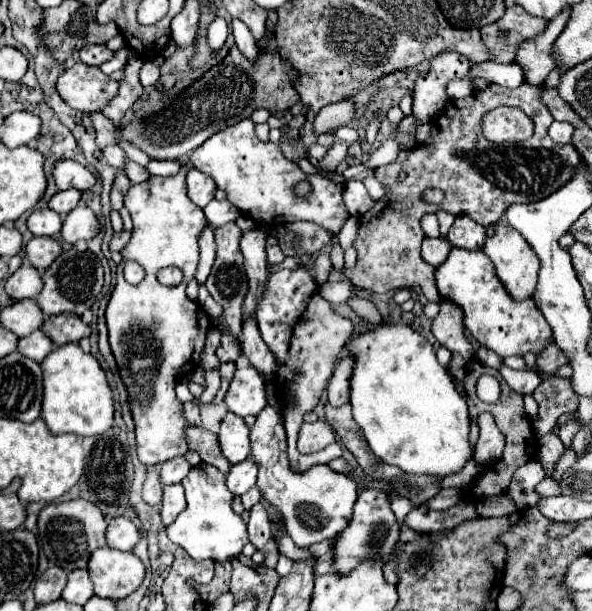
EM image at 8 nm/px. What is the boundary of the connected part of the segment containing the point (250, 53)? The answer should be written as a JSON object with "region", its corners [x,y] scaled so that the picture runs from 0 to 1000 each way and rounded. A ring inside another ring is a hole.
{"region":[[[394,33],[394,36],[390,36],[390,49],[394,49],[397,72],[400,72],[400,79],[407,82],[407,88],[410,88],[417,98],[431,101],[434,92],[438,92],[438,82],[434,82],[434,69],[431,69],[431,62],[424,59],[421,46],[417,46],[407,33]]]}

